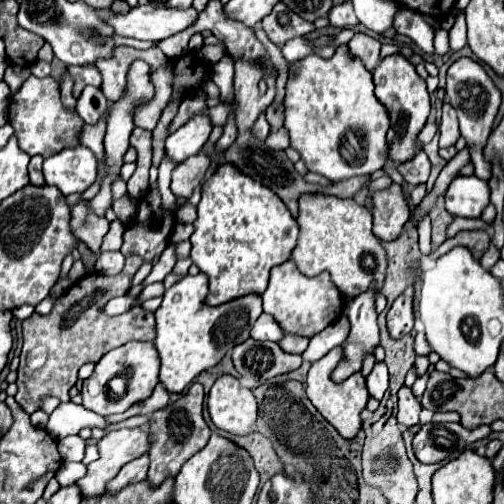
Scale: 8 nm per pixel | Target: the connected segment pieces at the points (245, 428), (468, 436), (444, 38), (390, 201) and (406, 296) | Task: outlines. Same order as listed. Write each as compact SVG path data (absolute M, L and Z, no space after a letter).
M223 375L215 381L207 397L207 409L217 429L233 435L249 435L255 431L255 395L249 389L243 389L231 375Z
M427 423L421 427L421 431L413 439L413 453L421 463L441 463L445 459L457 457L469 443L475 443L479 439L485 439L491 435L491 427L477 427L475 431L467 431L461 427L461 423L449 423L449 425L433 425Z
M440 28L435 31L434 33L434 47L435 47L435 53L439 55L445 55L450 52L450 46L449 46L449 37L448 37L449 31L446 31L444 29Z
M393 183L389 189L373 191L367 197L371 199L375 235L381 241L397 239L409 217L409 209L405 205L401 187L397 183Z
M409 285L391 305L389 313L387 313L387 327L389 333L399 339L401 335L409 333L413 329L413 297L415 297L415 289L413 285Z

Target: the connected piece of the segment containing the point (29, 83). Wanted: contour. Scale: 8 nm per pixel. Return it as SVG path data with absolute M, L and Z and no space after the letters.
M31 75L21 89L11 97L9 105L9 123L15 129L15 135L19 139L19 147L27 155L41 155L41 157L51 157L57 151L63 151L65 147L77 147L79 145L79 135L85 127L83 119L75 113L63 107L59 99L59 83L53 77L39 79Z

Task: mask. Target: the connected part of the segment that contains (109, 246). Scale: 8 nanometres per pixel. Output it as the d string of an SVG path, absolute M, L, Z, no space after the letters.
M115 219L111 223L109 233L103 239L101 251L119 251L121 249L121 243L123 243L123 223L119 219Z

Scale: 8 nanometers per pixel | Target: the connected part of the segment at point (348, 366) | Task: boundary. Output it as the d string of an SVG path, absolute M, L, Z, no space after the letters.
M361 295L347 303L345 313L351 321L349 337L341 343L343 359L331 373L333 383L343 383L363 367L363 359L379 347L379 327L375 313L375 295Z

